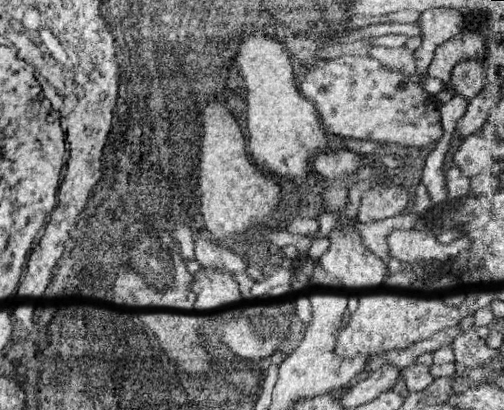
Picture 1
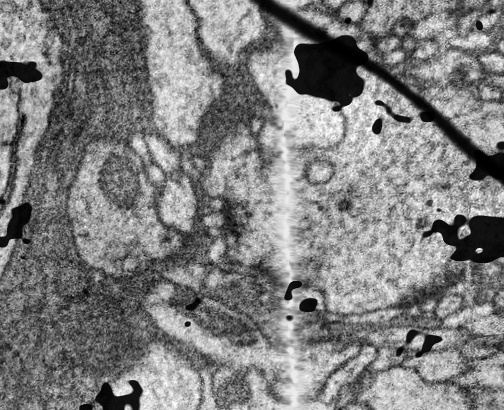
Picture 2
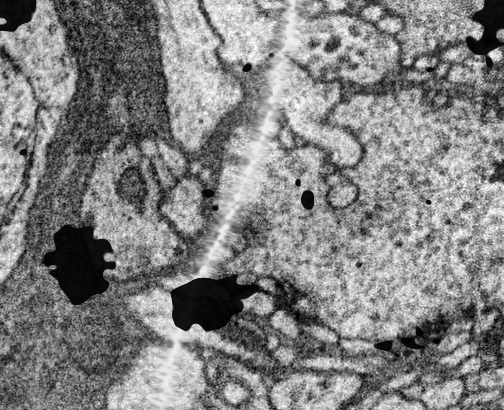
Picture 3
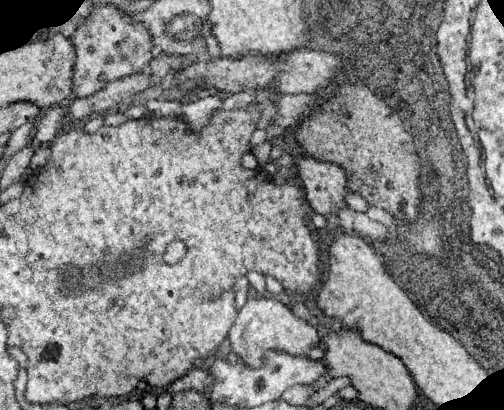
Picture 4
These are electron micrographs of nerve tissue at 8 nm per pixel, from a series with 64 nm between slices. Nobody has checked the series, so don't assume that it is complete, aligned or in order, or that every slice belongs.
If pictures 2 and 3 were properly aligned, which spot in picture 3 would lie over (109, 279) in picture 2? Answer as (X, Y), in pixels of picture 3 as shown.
(120, 290)

